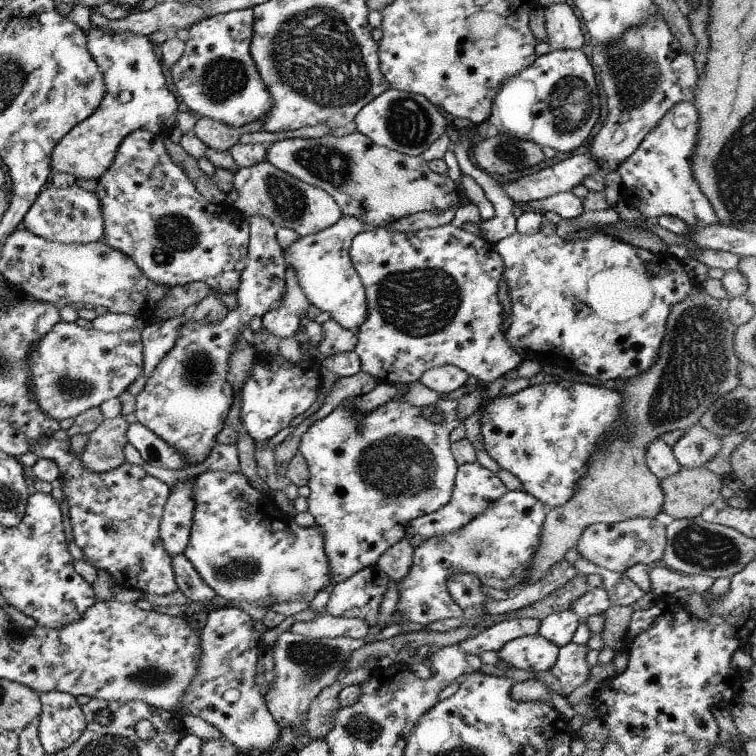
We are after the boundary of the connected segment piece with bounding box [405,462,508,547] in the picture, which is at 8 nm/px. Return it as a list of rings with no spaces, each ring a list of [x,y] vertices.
[[[477,462],[459,465],[455,474],[450,500],[437,509],[436,512],[411,520],[405,526],[405,537],[410,540],[413,547],[430,537],[441,540],[443,535],[460,530],[483,510],[487,510],[487,507],[494,500],[499,500],[507,491],[508,489],[505,488],[505,485],[493,471],[480,466]]]

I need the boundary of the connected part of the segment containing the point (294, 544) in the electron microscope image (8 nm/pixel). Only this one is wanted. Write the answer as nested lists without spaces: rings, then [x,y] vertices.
[[[207,470],[194,477],[192,490],[196,506],[188,544],[182,554],[217,596],[227,602],[254,602],[266,597],[274,603],[310,602],[319,590],[331,588],[331,572],[323,553],[322,537],[315,524],[300,528],[295,524],[292,513],[279,511],[274,506],[271,493],[254,490],[239,471],[230,474]]]

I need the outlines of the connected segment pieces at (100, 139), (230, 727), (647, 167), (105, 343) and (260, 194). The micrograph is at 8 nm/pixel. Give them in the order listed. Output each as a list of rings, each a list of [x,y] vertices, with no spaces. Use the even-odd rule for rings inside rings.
[[[91,25],[87,30],[86,46],[87,52],[91,54],[93,62],[97,64],[103,74],[105,94],[99,106],[85,119],[76,124],[59,142],[53,147],[49,158],[50,177],[59,173],[72,175],[75,180],[95,180],[101,178],[103,172],[111,166],[113,157],[117,152],[119,143],[127,134],[135,130],[149,130],[151,134],[168,136],[175,126],[175,114],[177,114],[177,103],[179,99],[170,89],[169,80],[166,77],[166,70],[158,57],[158,50],[154,47],[149,38],[145,35],[129,34],[129,32],[114,32],[109,34],[101,28]]]
[[[229,607],[207,613],[199,634],[197,674],[181,696],[179,716],[194,716],[209,722],[238,752],[263,753],[274,750],[279,738],[279,726],[271,718],[263,698],[264,689],[255,684],[255,664],[263,647],[261,632],[253,630],[253,618],[241,609]]]
[[[677,102],[661,116],[657,126],[645,134],[633,154],[617,166],[621,199],[629,208],[639,210],[647,220],[673,216],[693,228],[719,223],[691,174],[689,160],[693,156],[697,132],[699,120],[692,102]]]
[[[58,321],[44,336],[40,337],[27,352],[26,355],[26,366],[28,367],[28,380],[26,381],[28,394],[32,397],[32,400],[36,403],[36,408],[49,419],[52,419],[57,424],[64,419],[74,419],[81,412],[87,411],[88,409],[99,407],[104,401],[111,398],[118,397],[124,392],[128,386],[136,380],[142,373],[142,355],[141,355],[141,344],[140,344],[140,332],[135,330],[127,330],[123,333],[103,333],[94,329],[83,330],[75,323],[63,323]]]
[[[267,161],[237,169],[233,173],[233,188],[238,198],[231,205],[245,218],[267,218],[275,228],[291,229],[299,237],[316,234],[335,224],[342,216],[339,207],[327,192],[277,170]]]

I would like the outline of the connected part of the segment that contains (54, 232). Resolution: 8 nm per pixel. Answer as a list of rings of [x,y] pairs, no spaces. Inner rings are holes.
[[[47,183],[23,215],[20,228],[47,241],[86,244],[103,240],[103,224],[99,202],[94,193],[82,191],[75,184],[61,189]]]

